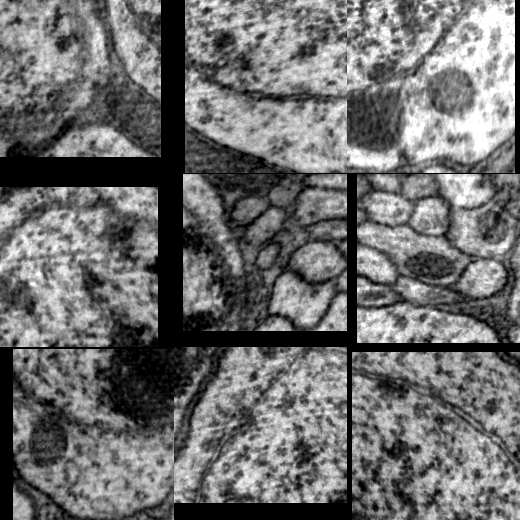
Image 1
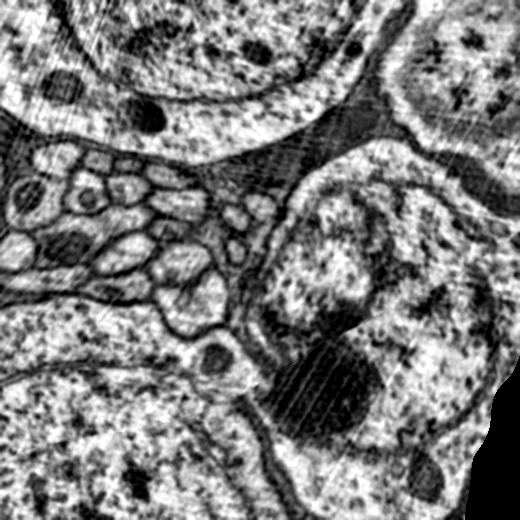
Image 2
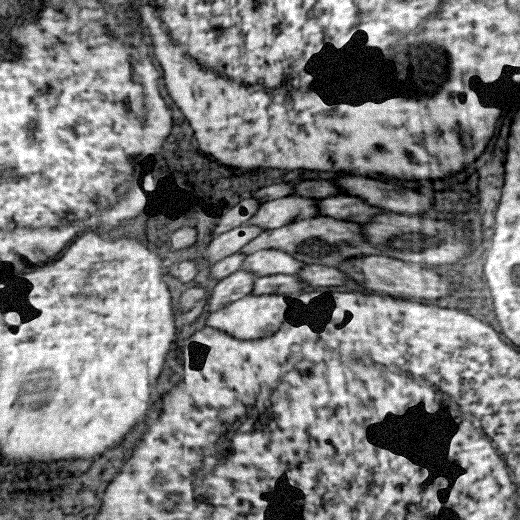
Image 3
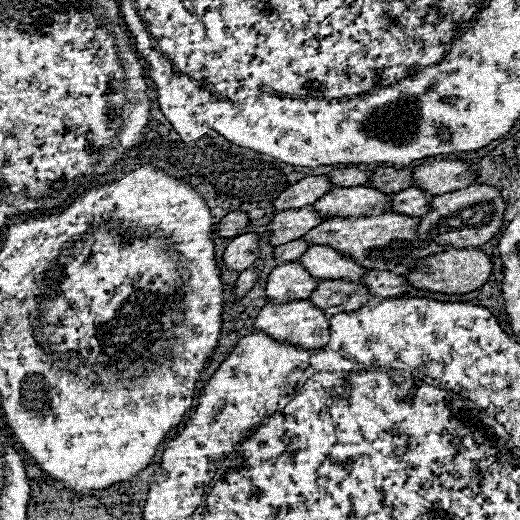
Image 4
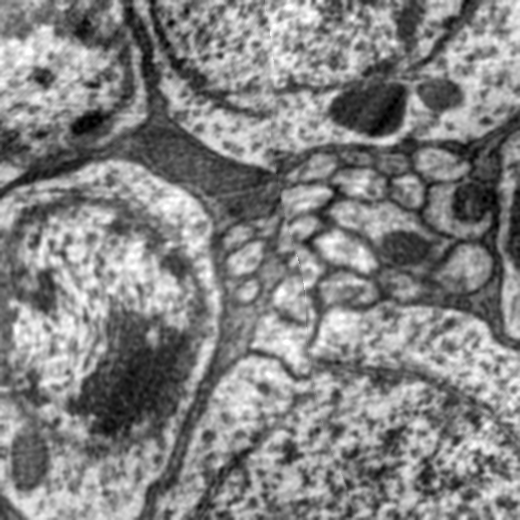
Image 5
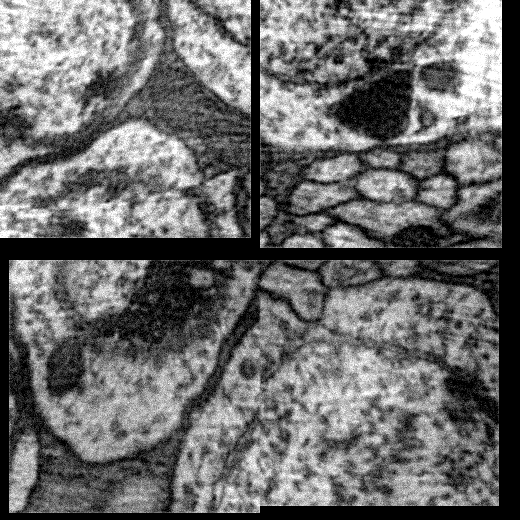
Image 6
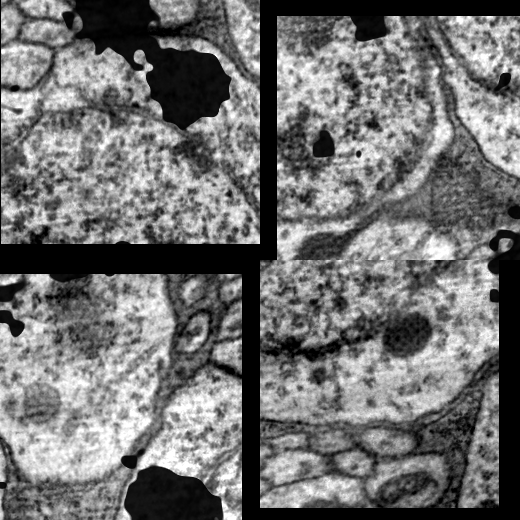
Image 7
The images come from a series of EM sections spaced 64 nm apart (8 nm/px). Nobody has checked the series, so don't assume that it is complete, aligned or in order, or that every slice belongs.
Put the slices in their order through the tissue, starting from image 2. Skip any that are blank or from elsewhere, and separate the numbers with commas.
2, 1, 5, 6, 4, 7, 3

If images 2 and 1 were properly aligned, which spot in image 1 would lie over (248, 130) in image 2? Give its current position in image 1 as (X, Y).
(250, 133)

